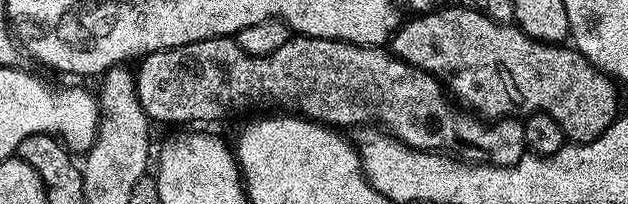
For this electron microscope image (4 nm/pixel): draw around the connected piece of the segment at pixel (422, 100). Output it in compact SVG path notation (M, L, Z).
M294 34L283 46L275 49L275 53L267 53L267 57L255 57L251 53L243 53L236 38L213 35L209 39L184 43L177 48L151 52L137 64L135 78L139 105L143 105L143 113L154 124L213 123L231 114L236 107L245 107L256 99L274 99L277 103L286 103L289 106L286 108L296 109L304 118L334 129L346 129L355 123L368 124L369 115L377 114L376 122L407 146L417 151L456 153L462 160L472 164L510 167L527 153L524 125L520 118L502 117L489 122L469 113L460 115L454 100L434 75L403 62L384 46L361 47L357 43L344 43L342 39Z

